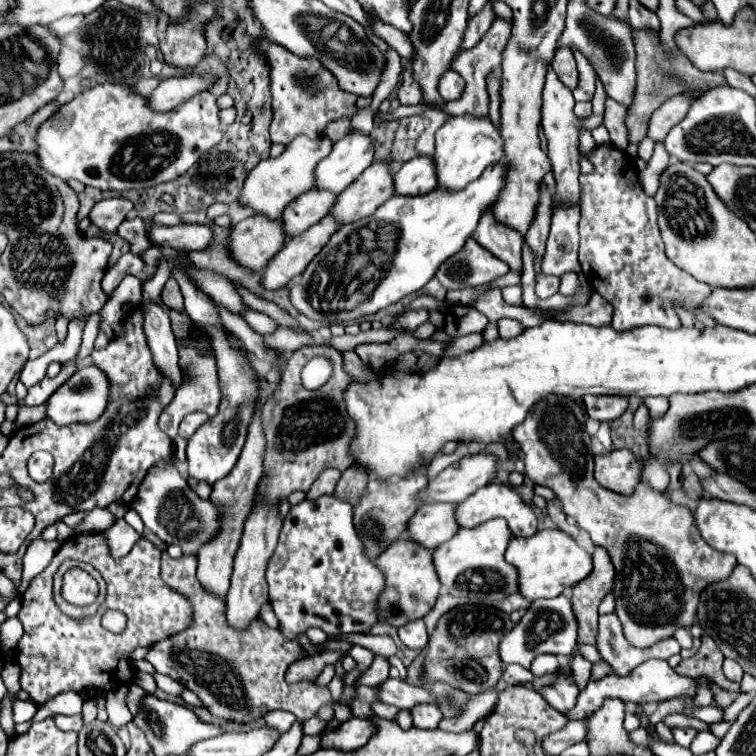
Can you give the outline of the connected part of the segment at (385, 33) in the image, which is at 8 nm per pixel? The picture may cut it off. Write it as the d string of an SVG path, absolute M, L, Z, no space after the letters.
M380 21L374 23L374 33L378 37L382 37L392 49L398 51L398 55L406 61L412 61L414 59L414 47L412 47L412 41L408 35L404 35L402 31L396 31L396 27L388 27Z

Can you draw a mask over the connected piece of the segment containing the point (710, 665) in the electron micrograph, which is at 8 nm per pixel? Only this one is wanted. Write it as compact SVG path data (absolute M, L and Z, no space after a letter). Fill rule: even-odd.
M702 635L700 641L702 641L702 645L700 645L698 653L692 655L690 659L682 659L680 665L675 668L675 670L677 669L676 672L694 679L707 676L724 689L739 691L739 683L730 681L722 675L722 661L724 661L724 655L722 655L720 649L716 647L716 643L714 643L710 637L706 637L706 635ZM682 669L686 670L684 670L684 674L682 674Z

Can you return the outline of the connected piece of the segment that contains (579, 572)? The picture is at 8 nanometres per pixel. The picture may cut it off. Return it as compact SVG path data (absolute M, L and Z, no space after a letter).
M544 529L534 537L514 537L506 549L506 561L518 569L520 593L528 599L552 599L566 587L574 587L592 571L592 555L582 549L568 533L560 529Z

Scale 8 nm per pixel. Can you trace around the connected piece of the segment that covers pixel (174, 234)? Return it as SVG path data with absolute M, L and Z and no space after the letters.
M154 225L150 237L160 247L172 247L178 251L204 251L214 241L214 231L208 225L178 225L158 227Z

